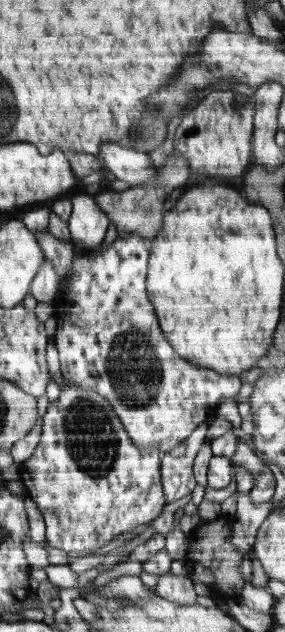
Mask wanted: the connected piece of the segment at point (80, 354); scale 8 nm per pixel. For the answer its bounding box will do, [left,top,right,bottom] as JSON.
[53,234,241,453]

